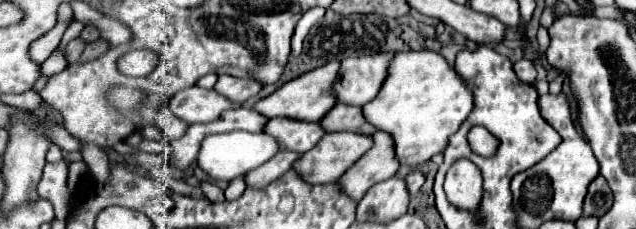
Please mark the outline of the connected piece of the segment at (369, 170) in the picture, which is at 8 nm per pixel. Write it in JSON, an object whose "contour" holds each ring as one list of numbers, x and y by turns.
{"contour":[[375,132,373,142,373,148,337,180,339,190,355,202,359,202,373,184,391,178,399,170,399,160,395,160,395,152,391,150,391,138,385,132]]}

